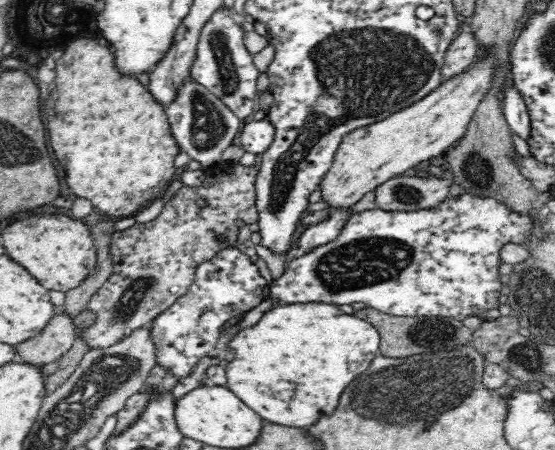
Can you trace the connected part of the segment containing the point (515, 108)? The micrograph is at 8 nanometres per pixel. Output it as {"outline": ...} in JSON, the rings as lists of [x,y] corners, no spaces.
{"outline":[[[509,80],[507,87],[503,90],[503,111],[505,119],[513,132],[524,141],[530,140],[532,136],[531,120],[522,95]]]}

